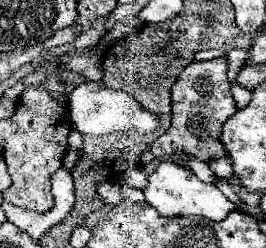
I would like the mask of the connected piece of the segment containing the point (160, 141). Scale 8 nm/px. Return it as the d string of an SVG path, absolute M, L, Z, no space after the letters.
M225 56L207 62L191 62L171 88L173 98L173 120L165 134L161 134L153 144L151 152L155 158L169 156L175 152L187 152L189 158L199 158L203 162L225 156L223 144L219 140L223 122L237 112L235 100L231 96L231 82L227 78L229 62Z

